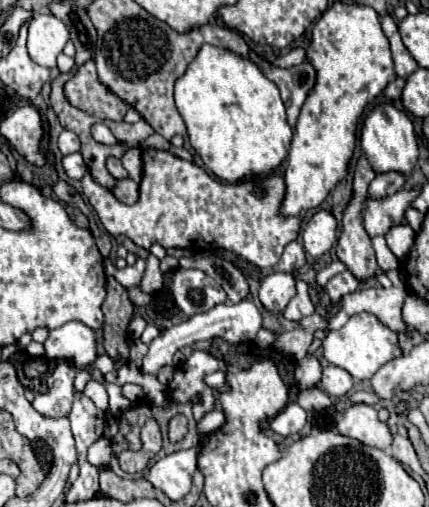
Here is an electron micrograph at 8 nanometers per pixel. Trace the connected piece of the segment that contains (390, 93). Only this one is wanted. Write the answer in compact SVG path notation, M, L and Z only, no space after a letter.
M396 78L394 82L390 82L390 84L386 86L386 90L384 90L386 98L390 98L390 100L396 100L396 98L400 98L404 84L406 84L406 80L404 80L404 78Z

